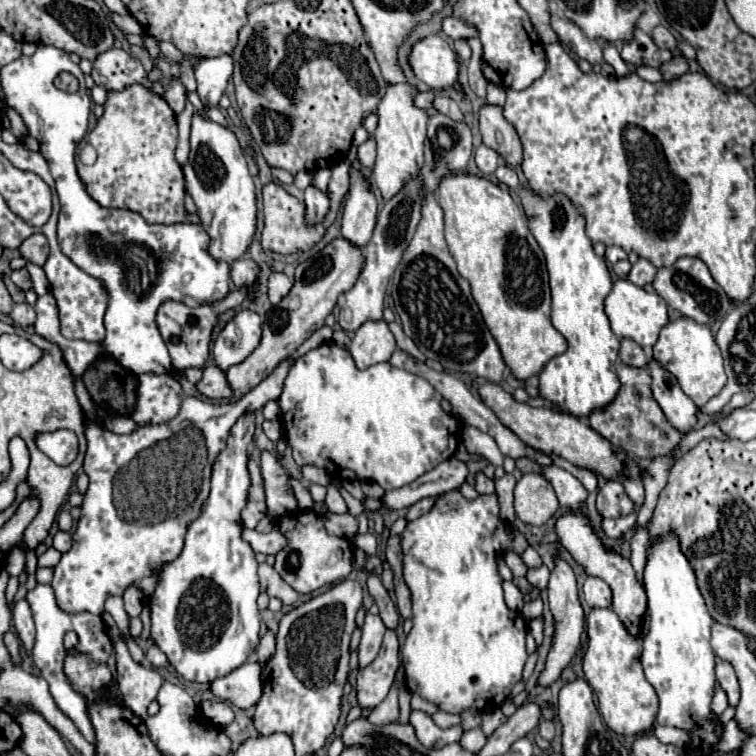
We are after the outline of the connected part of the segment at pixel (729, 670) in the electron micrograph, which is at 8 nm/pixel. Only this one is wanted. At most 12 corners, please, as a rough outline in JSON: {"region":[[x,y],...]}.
{"region":[[716,659],[716,681],[728,695],[732,707],[738,705],[740,687],[734,667]]}

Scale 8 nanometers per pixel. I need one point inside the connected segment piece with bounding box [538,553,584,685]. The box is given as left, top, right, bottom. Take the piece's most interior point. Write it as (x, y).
(568, 616)

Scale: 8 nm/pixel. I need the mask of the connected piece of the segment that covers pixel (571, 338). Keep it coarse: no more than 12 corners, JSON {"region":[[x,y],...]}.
{"region":[[564,193],[520,201],[568,341],[540,397],[588,417],[620,389],[612,289]]}

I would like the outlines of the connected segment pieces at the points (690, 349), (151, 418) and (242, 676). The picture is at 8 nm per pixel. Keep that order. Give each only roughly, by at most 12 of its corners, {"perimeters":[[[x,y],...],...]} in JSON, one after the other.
{"perimeters":[[[662,327],[654,359],[698,407],[726,385],[712,329]],[[138,377],[138,425],[176,417],[182,401],[178,377]],[[244,663],[210,691],[238,709],[262,695],[262,667]]]}

